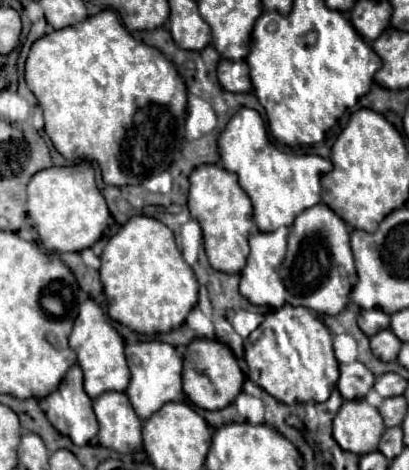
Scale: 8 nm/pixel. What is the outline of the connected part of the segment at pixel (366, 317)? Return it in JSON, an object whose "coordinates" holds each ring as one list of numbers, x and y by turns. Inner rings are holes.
{"coordinates":[[381,309,361,311,361,313,359,313,359,317,357,317,357,321,359,321,361,331,363,331,365,335,369,335,369,337,389,327,389,315,387,315,387,313,383,313]]}

